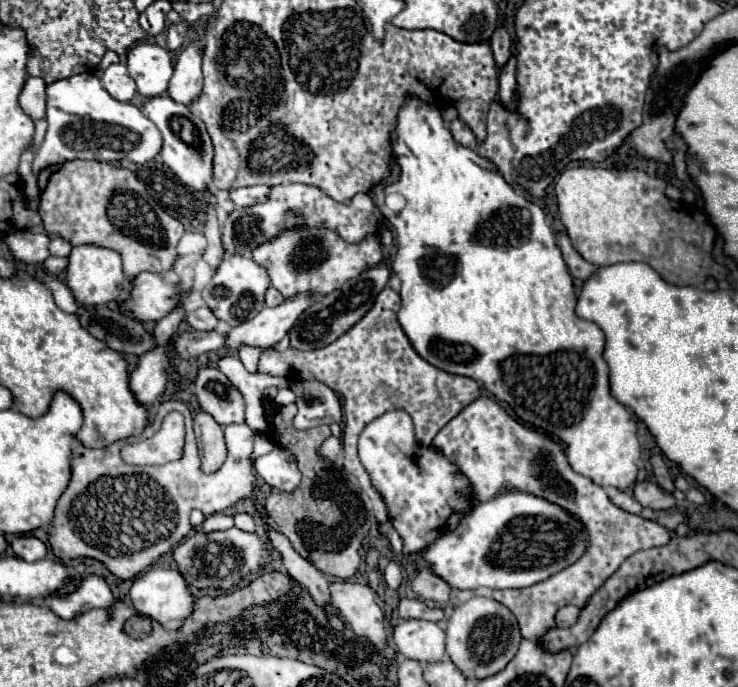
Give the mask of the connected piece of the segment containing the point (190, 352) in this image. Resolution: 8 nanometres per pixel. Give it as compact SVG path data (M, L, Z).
M188 331L172 341L178 357L196 357L202 353L218 353L226 349L226 339L216 331Z

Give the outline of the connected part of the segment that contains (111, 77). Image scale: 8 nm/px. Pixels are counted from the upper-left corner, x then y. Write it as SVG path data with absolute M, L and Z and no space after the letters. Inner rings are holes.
M122 63L110 65L102 75L104 89L118 101L130 101L136 95L136 83L128 75L128 69Z

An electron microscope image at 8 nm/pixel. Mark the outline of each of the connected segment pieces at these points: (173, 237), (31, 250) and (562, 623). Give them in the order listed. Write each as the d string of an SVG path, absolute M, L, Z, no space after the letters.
M66 161L54 171L46 185L40 187L40 203L38 203L38 213L44 221L44 227L48 235L62 237L72 245L80 243L92 243L92 245L102 245L118 251L122 255L124 263L124 275L128 279L136 277L140 271L166 271L172 267L176 259L176 245L180 237L184 235L184 227L180 221L164 213L160 205L148 195L146 187L138 181L138 177L128 171L114 167L110 163L98 163L98 161Z
M16 231L16 233L8 233L4 237L8 249L12 251L14 259L26 265L38 265L44 263L44 259L50 255L48 253L48 243L50 237L48 235L40 235L40 233L32 233L32 231Z
M574 605L560 607L558 613L556 613L556 625L558 627L572 627L574 621L578 619L578 613L580 613L580 609L574 607Z

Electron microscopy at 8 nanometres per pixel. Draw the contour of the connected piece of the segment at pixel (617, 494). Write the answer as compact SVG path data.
M618 489L608 491L608 497L612 499L612 503L616 503L620 509L624 509L624 511L628 511L628 513L636 513L636 515L638 515L638 513L642 511L642 505L636 503L634 497L630 497L630 495L626 495L626 493L618 491Z

